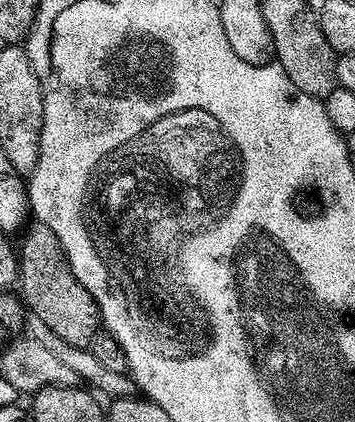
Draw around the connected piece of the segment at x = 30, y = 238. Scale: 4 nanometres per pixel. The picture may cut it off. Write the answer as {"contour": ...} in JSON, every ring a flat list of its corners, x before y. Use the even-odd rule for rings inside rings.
{"contour":[[39,220,27,223,21,236,22,245,17,245,16,248,16,288,19,288,17,291,23,305,32,314,37,314,44,322,44,326,49,326,52,334,56,334,56,338,62,338,68,346,89,348,92,338,100,330,98,307,92,294,88,294,88,290,80,286,76,274,72,274,70,264,60,246,60,238,56,238,56,234,52,234,52,230,48,230,48,226]]}

